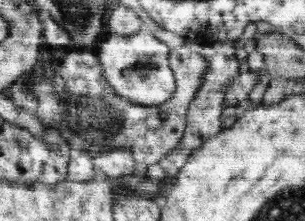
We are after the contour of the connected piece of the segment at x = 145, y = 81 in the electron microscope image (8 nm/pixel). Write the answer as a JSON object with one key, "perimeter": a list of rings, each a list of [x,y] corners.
{"perimeter":[[[147,28],[131,35],[109,33],[99,44],[97,57],[103,66],[103,77],[107,84],[115,89],[119,97],[131,104],[157,106],[166,103],[175,92],[175,72],[171,71],[169,48],[147,34]]]}

